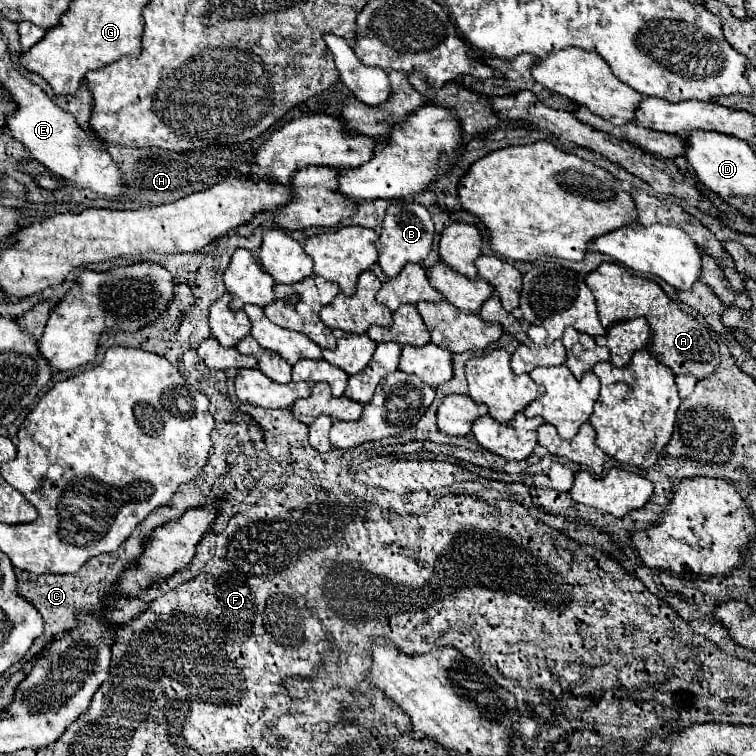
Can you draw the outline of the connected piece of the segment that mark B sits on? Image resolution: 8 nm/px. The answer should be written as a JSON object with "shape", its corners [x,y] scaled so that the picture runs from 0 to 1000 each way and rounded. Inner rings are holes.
{"shape":[[[519,270],[511,278],[508,294],[505,294],[505,307],[497,320],[500,328],[500,349],[505,360],[513,368],[521,368],[534,349],[540,347],[558,347],[569,331],[571,331],[571,315],[574,315],[574,296],[569,291],[569,283],[561,272],[556,270]]]}

